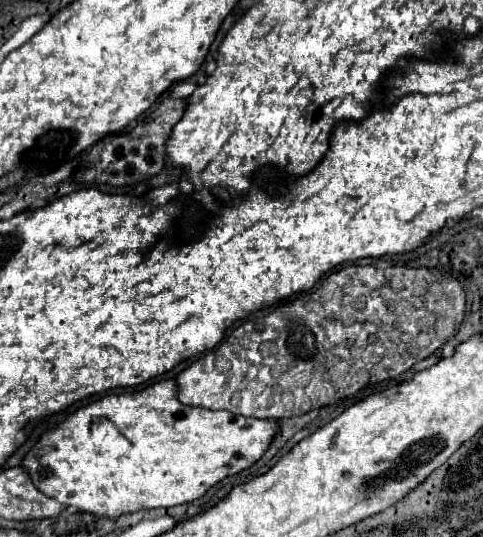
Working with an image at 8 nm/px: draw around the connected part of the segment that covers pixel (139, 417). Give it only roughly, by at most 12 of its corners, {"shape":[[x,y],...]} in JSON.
{"shape":[[109,394],[27,452],[45,496],[117,518],[201,498],[277,420]]}

